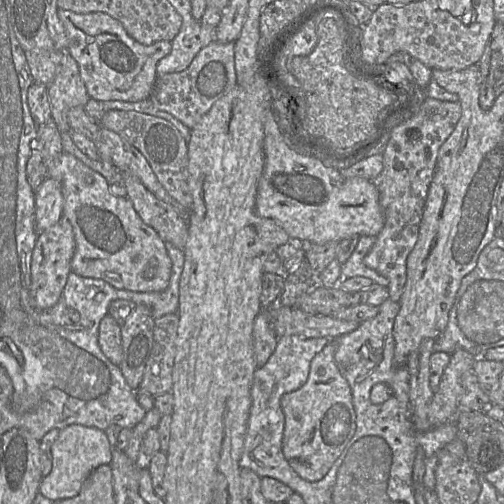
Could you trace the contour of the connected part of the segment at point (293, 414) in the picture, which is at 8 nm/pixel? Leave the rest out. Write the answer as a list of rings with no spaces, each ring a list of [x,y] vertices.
[[[333,340],[313,358],[305,384],[280,399],[285,417],[282,439],[284,458],[302,479],[321,480],[341,455],[356,429],[350,386],[334,359]]]

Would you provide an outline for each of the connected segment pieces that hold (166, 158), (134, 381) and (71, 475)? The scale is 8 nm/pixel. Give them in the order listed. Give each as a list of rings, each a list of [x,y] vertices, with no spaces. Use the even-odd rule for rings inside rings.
[[[107,110],[100,125],[114,131],[138,149],[168,194],[186,210],[191,209],[193,198],[189,187],[187,142],[171,123],[137,111]]]
[[[130,300],[111,302],[108,314],[121,328],[123,357],[119,368],[129,387],[136,391],[151,355],[155,319],[147,306]]]
[[[77,424],[69,425],[62,429],[52,444],[52,469],[49,475],[42,478],[40,482],[40,494],[52,502],[77,496],[84,481],[92,471],[101,465],[110,465],[112,461],[112,448],[105,431],[100,429]]]

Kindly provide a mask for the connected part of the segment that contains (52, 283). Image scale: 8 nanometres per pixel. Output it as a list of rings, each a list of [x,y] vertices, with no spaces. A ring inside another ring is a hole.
[[[62,216],[53,226],[39,233],[31,260],[30,298],[38,310],[47,310],[57,304],[71,272],[71,261],[76,249],[74,232],[69,220]]]

